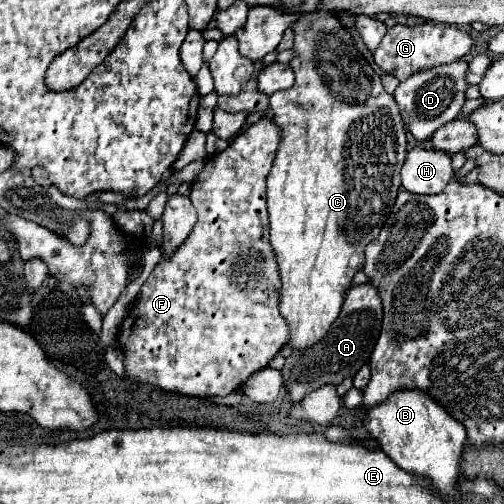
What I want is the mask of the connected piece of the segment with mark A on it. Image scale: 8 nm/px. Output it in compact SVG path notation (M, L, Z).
M369 284L353 286L345 294L345 302L341 308L339 318L331 324L327 336L313 344L309 350L303 350L301 354L293 352L287 360L287 396L289 404L299 404L303 396L309 392L315 392L317 388L325 384L341 384L345 378L355 376L355 372L369 362L371 346L375 346L379 330L381 330L381 298L377 296L377 290Z

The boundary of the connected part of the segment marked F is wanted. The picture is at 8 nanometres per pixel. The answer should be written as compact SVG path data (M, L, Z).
M261 118L259 122L251 124L243 132L239 132L231 140L231 144L227 146L227 148L233 148L233 152L237 152L237 156L209 156L205 160L205 168L197 174L197 178L193 180L193 188L191 188L191 202L197 210L197 222L195 222L191 234L171 256L165 256L157 262L157 266L153 268L149 278L143 282L139 294L135 296L129 314L119 324L117 342L123 350L123 366L125 366L123 378L133 380L133 382L141 382L141 384L151 384L153 388L159 388L159 390L165 390L165 392L179 392L179 394L185 394L185 396L197 396L197 398L227 396L227 394L235 392L237 388L241 388L253 372L265 368L277 356L277 352L289 342L291 330L289 330L287 320L279 312L281 280L279 280L277 256L275 256L275 252L271 248L271 242L269 242L269 214L267 214L267 202L265 202L265 178L271 170L271 162L277 154L279 144L281 144L279 126L269 118Z

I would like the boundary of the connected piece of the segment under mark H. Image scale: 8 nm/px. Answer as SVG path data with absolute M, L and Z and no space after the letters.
M415 146L401 168L401 186L413 194L439 194L451 180L451 156L435 148Z

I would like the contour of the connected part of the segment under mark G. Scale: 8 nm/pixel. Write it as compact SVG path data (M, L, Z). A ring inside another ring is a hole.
M397 22L393 28L387 30L373 58L383 72L395 76L399 82L405 82L415 72L461 60L465 54L469 54L471 48L473 48L473 38L455 26L431 24L431 22L409 26L409 24Z

